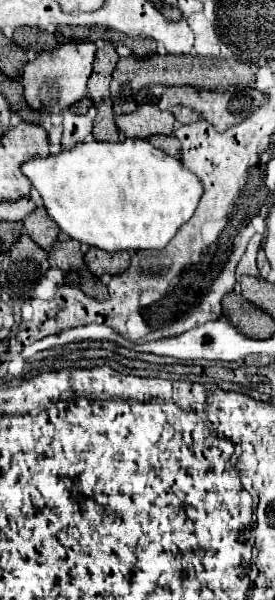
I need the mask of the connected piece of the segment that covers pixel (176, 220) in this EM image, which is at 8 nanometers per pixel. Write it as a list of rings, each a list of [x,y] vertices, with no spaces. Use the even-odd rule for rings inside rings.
[[[125,139],[123,143],[79,143],[59,155],[29,159],[23,165],[23,175],[39,191],[47,213],[65,235],[109,253],[139,249],[161,251],[175,237],[179,227],[193,217],[203,195],[203,183],[197,175],[185,169],[179,159],[169,157],[143,139]]]

